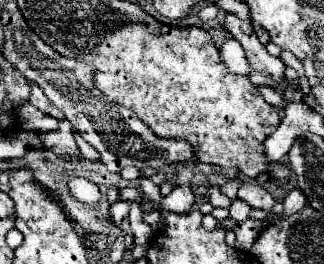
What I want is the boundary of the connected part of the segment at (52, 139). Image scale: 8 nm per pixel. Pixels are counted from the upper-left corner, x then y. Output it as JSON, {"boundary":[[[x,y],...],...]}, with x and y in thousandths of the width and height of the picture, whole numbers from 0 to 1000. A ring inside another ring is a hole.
{"boundary":[[[182,455],[182,485],[176,492],[151,492],[151,500],[114,500],[120,530],[133,538],[133,553],[157,576],[170,576],[176,591],[213,583],[213,591],[250,591],[244,561],[231,545],[225,523],[225,477],[207,455]]]}

